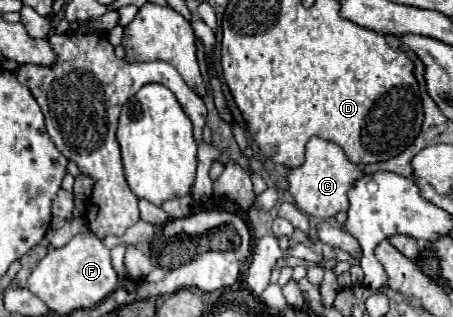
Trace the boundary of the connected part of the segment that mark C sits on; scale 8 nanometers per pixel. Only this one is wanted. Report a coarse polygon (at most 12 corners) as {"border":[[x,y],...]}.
{"border":[[310,138],[288,172],[298,208],[318,218],[348,210],[362,170],[340,146]]}

